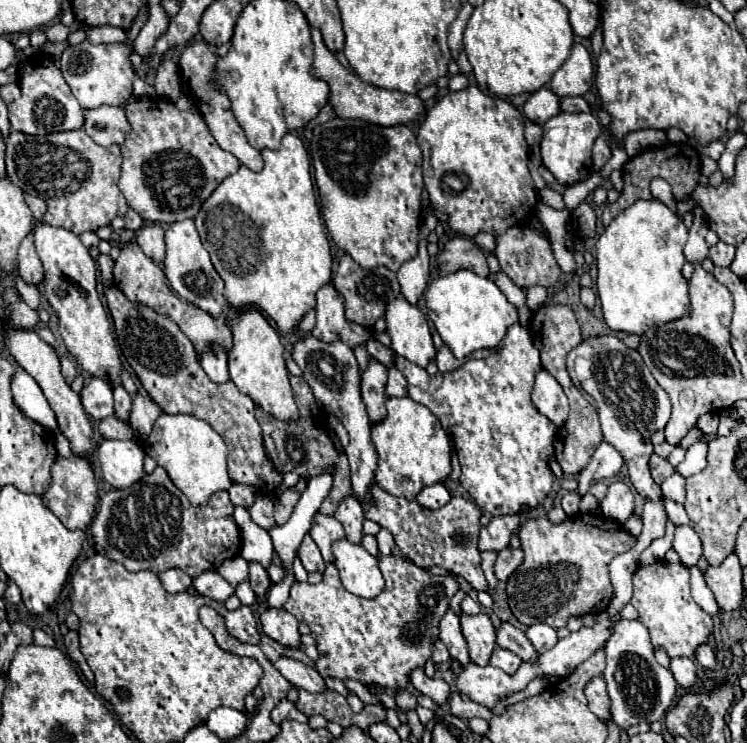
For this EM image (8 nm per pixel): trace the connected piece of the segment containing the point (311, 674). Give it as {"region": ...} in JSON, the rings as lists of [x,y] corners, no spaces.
{"region":[[[279,657],[277,661],[273,661],[273,667],[287,681],[291,681],[295,687],[301,687],[301,689],[311,691],[311,693],[323,693],[323,691],[327,691],[325,679],[313,667],[309,667],[309,665],[301,663],[301,661]]]}

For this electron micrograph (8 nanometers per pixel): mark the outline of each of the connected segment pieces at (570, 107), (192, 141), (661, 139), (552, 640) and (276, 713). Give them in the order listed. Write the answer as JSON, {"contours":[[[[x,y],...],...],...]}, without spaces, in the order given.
{"contours":[[[[563,97],[561,99],[561,109],[569,113],[591,113],[591,107],[585,103],[583,97]]],[[[163,97],[131,99],[125,105],[125,113],[133,129],[127,135],[127,141],[121,145],[123,165],[119,189],[125,195],[129,207],[137,211],[139,217],[145,221],[175,223],[183,219],[193,219],[199,213],[203,201],[223,183],[223,179],[239,169],[239,159],[217,145],[215,137],[207,129],[205,119],[199,113],[181,111]]],[[[635,131],[625,137],[623,149],[629,157],[635,157],[639,151],[647,147],[659,147],[659,143],[667,143],[667,135],[664,131]]],[[[535,623],[531,625],[527,631],[525,631],[527,639],[533,643],[533,647],[537,649],[537,653],[543,653],[543,651],[549,651],[555,643],[557,643],[557,633],[555,629],[547,627],[545,623]]],[[[281,699],[281,703],[271,711],[271,721],[275,725],[281,725],[283,721],[299,721],[299,723],[307,723],[307,715],[303,715],[301,711],[297,711],[295,703],[287,701],[287,699]]]]}

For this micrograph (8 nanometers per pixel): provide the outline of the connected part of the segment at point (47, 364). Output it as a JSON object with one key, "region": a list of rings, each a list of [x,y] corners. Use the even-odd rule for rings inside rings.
{"region":[[[7,329],[5,335],[7,335],[5,337],[5,343],[7,343],[11,355],[39,383],[43,395],[47,397],[51,409],[55,411],[59,429],[61,429],[63,435],[67,435],[67,441],[71,443],[73,455],[83,457],[83,459],[89,459],[91,457],[91,451],[93,451],[93,441],[91,441],[93,427],[91,427],[91,423],[87,419],[87,413],[83,411],[83,405],[81,405],[79,395],[71,391],[71,387],[65,383],[65,379],[61,375],[59,357],[57,357],[55,349],[49,347],[45,341],[41,341],[35,331],[27,331],[27,329],[15,329],[15,331],[11,331],[11,329]]]}

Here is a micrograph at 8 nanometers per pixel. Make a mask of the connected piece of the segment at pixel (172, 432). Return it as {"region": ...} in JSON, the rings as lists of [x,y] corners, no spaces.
{"region":[[[161,413],[159,421],[153,425],[153,433],[143,441],[143,449],[157,465],[165,467],[175,487],[181,489],[193,505],[207,505],[213,493],[227,491],[231,487],[231,479],[227,475],[227,445],[209,423],[197,417]]]}

